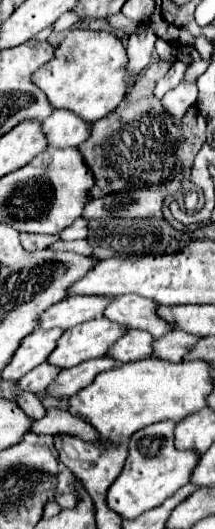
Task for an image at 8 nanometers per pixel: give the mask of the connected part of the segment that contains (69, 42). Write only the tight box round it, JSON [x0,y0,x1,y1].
[33,27,133,123]

